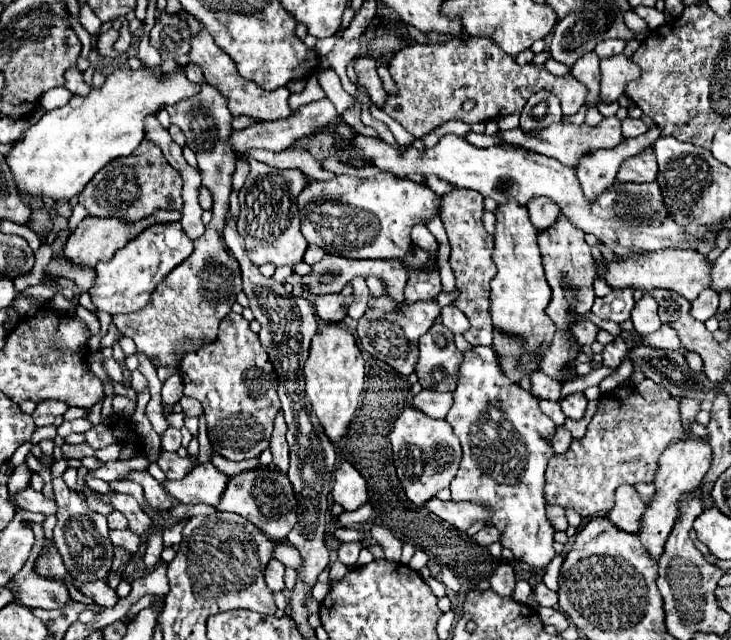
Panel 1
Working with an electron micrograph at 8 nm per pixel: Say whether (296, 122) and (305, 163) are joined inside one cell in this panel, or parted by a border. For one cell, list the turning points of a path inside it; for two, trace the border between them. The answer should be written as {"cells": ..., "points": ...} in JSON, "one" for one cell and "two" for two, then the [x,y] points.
{"cells":"two","points":[[249,152],[250,150],[254,150],[254,148],[268,149],[271,151],[279,152],[295,147]]}

